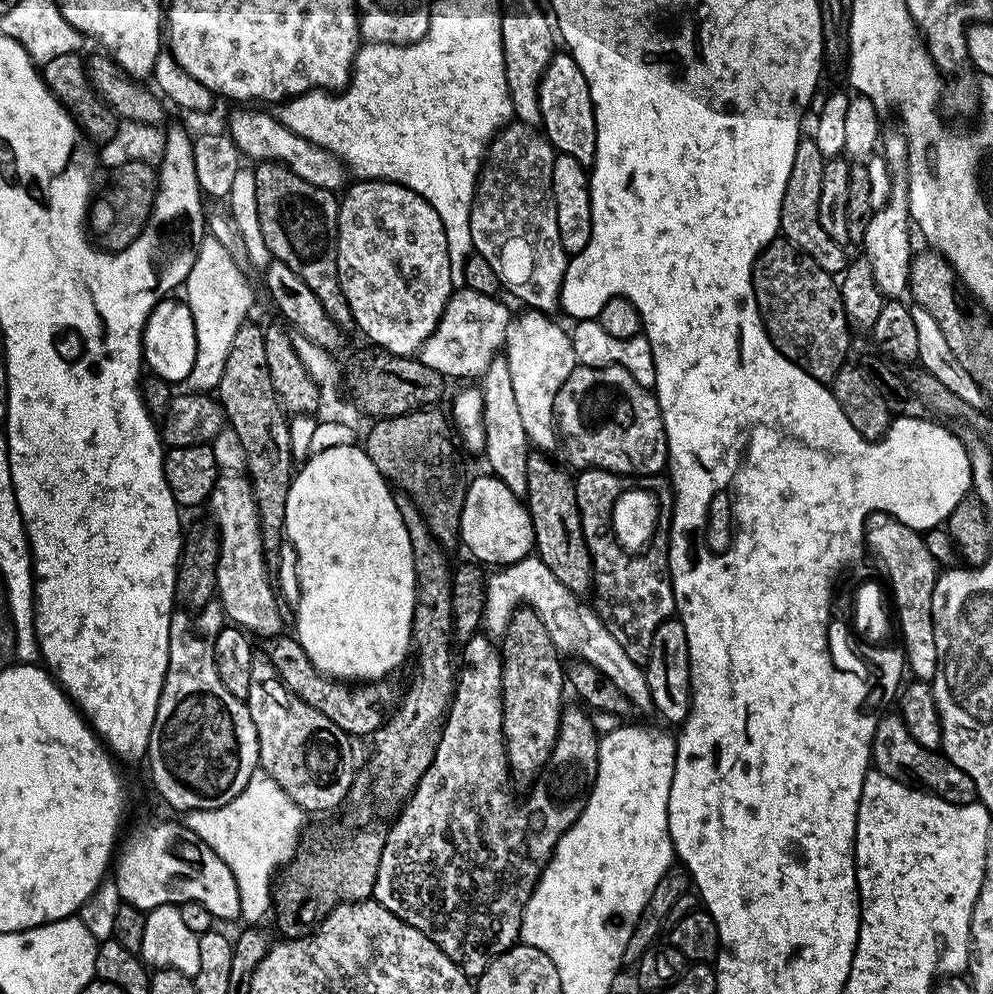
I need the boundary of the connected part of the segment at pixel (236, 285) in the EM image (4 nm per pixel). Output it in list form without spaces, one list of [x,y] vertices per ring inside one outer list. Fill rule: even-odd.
[[[214,242],[203,243],[197,249],[194,266],[184,283],[185,303],[194,318],[196,331],[196,357],[194,370],[190,370],[186,384],[193,392],[211,393],[219,389],[222,370],[234,342],[234,334],[249,319],[254,294],[246,283],[247,275],[236,268],[228,258],[224,248]]]

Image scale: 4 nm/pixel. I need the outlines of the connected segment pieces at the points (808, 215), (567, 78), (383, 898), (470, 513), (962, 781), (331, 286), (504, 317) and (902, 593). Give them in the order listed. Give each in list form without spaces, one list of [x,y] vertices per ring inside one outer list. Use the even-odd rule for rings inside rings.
[[[800,139],[798,150],[794,150],[794,166],[790,166],[790,178],[786,178],[786,194],[782,194],[779,235],[810,258],[814,258],[814,262],[818,262],[822,270],[840,274],[847,269],[850,256],[844,253],[845,245],[834,242],[834,238],[826,234],[818,216],[818,198],[822,198],[822,170],[825,159],[822,150],[818,150],[815,140]]]
[[[566,50],[557,51],[550,66],[546,66],[546,74],[542,74],[540,124],[543,135],[559,155],[575,158],[585,166],[592,165],[596,157],[596,123],[590,86],[586,86],[586,74],[578,70],[578,62]]]
[[[477,634],[463,641],[464,648],[464,669],[459,669],[458,679],[454,684],[454,695],[452,697],[450,707],[447,711],[446,719],[442,725],[440,733],[440,741],[436,747],[434,754],[434,762],[430,762],[430,770],[426,770],[426,774],[422,774],[422,778],[416,783],[416,788],[411,796],[404,801],[399,809],[396,821],[392,824],[392,829],[387,829],[384,837],[384,849],[382,850],[382,862],[378,862],[378,878],[374,882],[373,897],[382,906],[386,906],[386,910],[390,910],[398,918],[402,918],[402,922],[406,922],[410,926],[414,926],[414,930],[418,930],[422,934],[426,934],[426,938],[430,938],[438,946],[438,950],[442,950],[442,954],[446,954],[446,958],[450,958],[450,962],[454,962],[466,975],[470,978],[478,978],[486,970],[489,960],[493,956],[498,956],[513,944],[520,940],[520,927],[522,926],[522,914],[526,902],[530,898],[530,894],[534,890],[534,886],[539,882],[542,870],[548,864],[548,860],[552,857],[552,852],[556,848],[556,844],[562,838],[562,834],[566,834],[569,826],[578,819],[582,814],[582,810],[588,801],[588,791],[592,789],[592,783],[596,781],[596,767],[598,766],[598,750],[600,742],[598,732],[595,732],[588,724],[580,724],[579,707],[568,706],[563,712],[568,716],[566,720],[566,728],[560,728],[562,738],[556,739],[554,750],[550,754],[548,763],[545,764],[542,778],[537,779],[531,785],[528,797],[516,805],[512,801],[512,787],[514,781],[508,770],[508,756],[504,752],[504,731],[502,730],[502,710],[504,709],[504,699],[502,698],[502,686],[500,679],[502,678],[502,656],[492,644],[493,641],[487,635]]]
[[[485,474],[469,483],[466,502],[462,506],[460,523],[461,545],[468,547],[473,561],[481,565],[503,566],[526,558],[533,551],[536,539],[532,529],[532,519],[525,501],[516,496],[497,476]]]
[[[899,714],[881,715],[880,721],[876,723],[872,739],[871,763],[875,771],[903,784],[915,785],[951,804],[977,803],[974,778],[970,778],[966,770],[958,770],[958,766],[954,766],[954,762],[950,762],[943,751],[923,748],[910,734],[910,730],[904,725],[904,719]]]
[[[260,162],[254,171],[258,186],[258,223],[262,226],[262,238],[266,238],[269,257],[286,262],[286,266],[314,290],[333,323],[351,325],[350,302],[346,302],[346,294],[342,294],[338,282],[336,219],[340,201],[337,193],[310,186],[310,182],[298,178],[298,174],[284,164]]]
[[[465,286],[455,289],[442,310],[438,326],[420,347],[419,360],[445,378],[483,377],[490,362],[499,353],[497,351],[501,351],[507,343],[510,315],[508,316],[508,308],[501,300],[495,296],[480,294],[477,290]]]
[[[875,512],[868,516],[866,544],[871,551],[872,548],[876,551],[878,559],[884,560],[888,580],[892,583],[892,596],[896,599],[894,615],[898,621],[898,633],[904,639],[902,651],[906,657],[907,671],[917,680],[931,682],[936,673],[932,599],[938,575],[937,562],[926,548],[921,533],[885,512]]]

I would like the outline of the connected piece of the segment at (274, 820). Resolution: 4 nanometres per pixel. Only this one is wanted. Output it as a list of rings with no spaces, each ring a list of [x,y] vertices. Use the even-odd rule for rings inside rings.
[[[262,770],[252,775],[246,782],[246,790],[238,794],[226,806],[218,806],[214,810],[194,810],[187,813],[188,829],[234,874],[234,882],[238,882],[238,902],[240,903],[240,920],[245,925],[256,926],[264,915],[269,915],[272,908],[272,889],[278,873],[289,860],[294,859],[302,844],[300,831],[304,828],[306,813]]]

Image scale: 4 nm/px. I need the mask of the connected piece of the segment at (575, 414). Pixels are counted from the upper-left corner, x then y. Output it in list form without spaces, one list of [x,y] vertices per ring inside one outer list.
[[[577,366],[556,395],[556,424],[562,437],[562,448],[568,451],[568,460],[576,470],[601,468],[616,473],[620,478],[654,476],[665,471],[668,439],[656,397],[649,389],[634,382],[634,378],[630,378],[630,374],[626,374],[626,370],[618,366]]]

